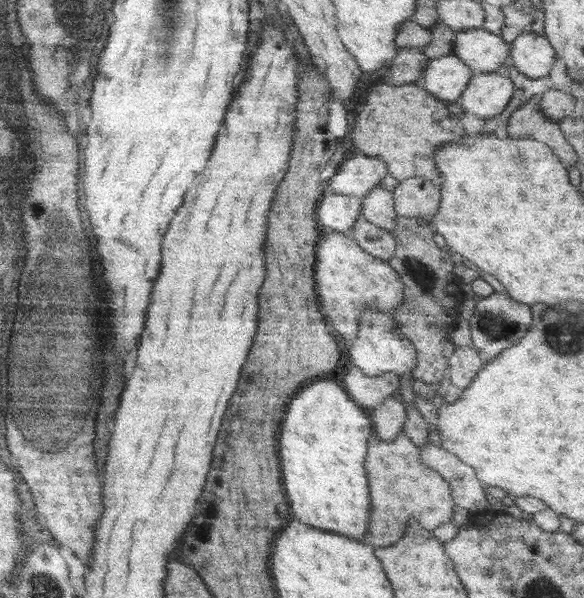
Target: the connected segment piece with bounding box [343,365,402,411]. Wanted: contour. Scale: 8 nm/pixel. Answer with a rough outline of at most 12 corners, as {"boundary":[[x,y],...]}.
{"boundary":[[352,365],[346,384],[355,401],[373,410],[397,396],[402,377],[370,376]]}

